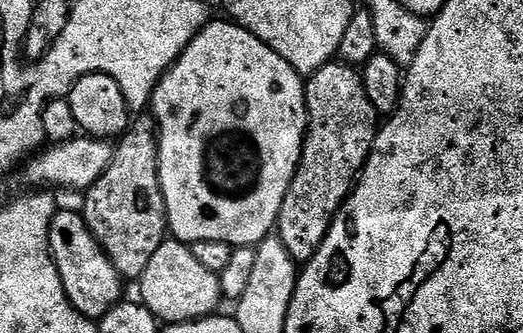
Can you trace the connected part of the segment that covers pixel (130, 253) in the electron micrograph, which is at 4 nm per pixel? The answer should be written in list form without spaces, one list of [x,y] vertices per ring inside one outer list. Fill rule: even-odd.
[[[142,114],[131,123],[114,144],[112,162],[108,162],[108,170],[96,178],[92,187],[85,189],[86,201],[80,205],[80,211],[86,220],[88,230],[96,238],[96,242],[106,251],[106,257],[116,266],[123,281],[141,281],[144,270],[148,270],[148,262],[156,250],[168,238],[166,223],[166,203],[158,177],[158,129],[153,115]]]

